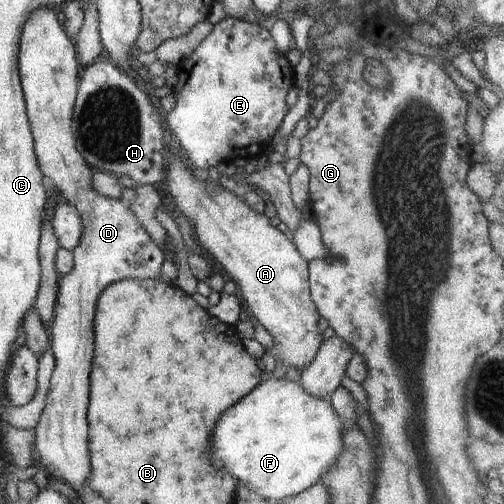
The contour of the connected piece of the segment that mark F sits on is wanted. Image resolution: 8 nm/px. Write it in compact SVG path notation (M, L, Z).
M271 378L218 417L207 456L215 469L228 472L238 484L246 486L252 496L271 501L286 500L321 482L321 476L333 467L343 447L341 430L342 419L330 401L310 396L300 382Z

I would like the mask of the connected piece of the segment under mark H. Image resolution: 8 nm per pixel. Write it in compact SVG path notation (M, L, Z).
M96 62L79 77L71 120L75 147L93 170L128 176L137 184L157 184L164 178L164 134L160 115L147 94L112 62Z

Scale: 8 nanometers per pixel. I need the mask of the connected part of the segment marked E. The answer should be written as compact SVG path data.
M226 16L213 26L210 34L199 43L198 47L188 58L182 59L180 64L177 64L177 74L179 80L173 87L173 94L176 97L176 108L168 113L164 125L170 128L172 134L178 139L181 148L184 149L183 159L185 161L188 160L190 164L192 163L194 166L198 166L198 168L210 168L210 166L217 166L219 162L232 162L238 158L249 159L253 162L261 160L263 152L271 145L276 129L281 125L285 114L290 109L286 106L286 94L296 85L294 70L286 57L278 51L276 43L272 35L270 35L270 31L267 31L264 27L260 27L258 23L251 23L244 19Z

